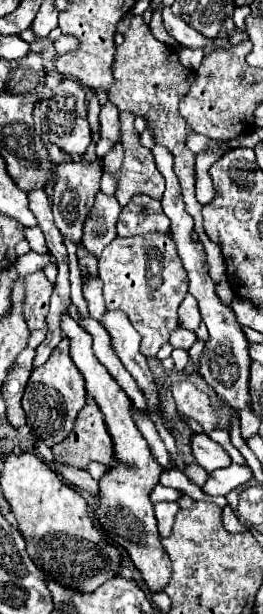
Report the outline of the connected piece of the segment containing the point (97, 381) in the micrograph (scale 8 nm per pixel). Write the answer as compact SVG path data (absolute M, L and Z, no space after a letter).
M71 317L61 319L61 329L71 339L71 359L77 365L77 369L81 371L81 375L85 377L87 391L91 393L91 397L97 401L99 409L105 415L107 429L109 429L111 439L115 443L115 455L121 461L119 465L111 467L109 473L99 481L101 503L99 503L99 509L95 511L95 515L97 515L103 531L107 533L107 537L127 549L127 553L131 555L131 561L141 571L149 589L153 593L163 591L171 579L173 569L169 563L169 555L165 555L165 549L161 547L161 535L157 531L153 504L162 501L177 501L182 492L170 487L163 487L160 484L157 484L153 489L153 483L159 483L159 475L161 475L163 467L159 467L145 437L135 427L135 421L133 421L133 415L129 409L129 397L117 385L117 381L109 375L107 367L101 365L99 359L95 357L95 353L91 349L91 335L87 331L83 331L77 325L77 321L73 321Z

